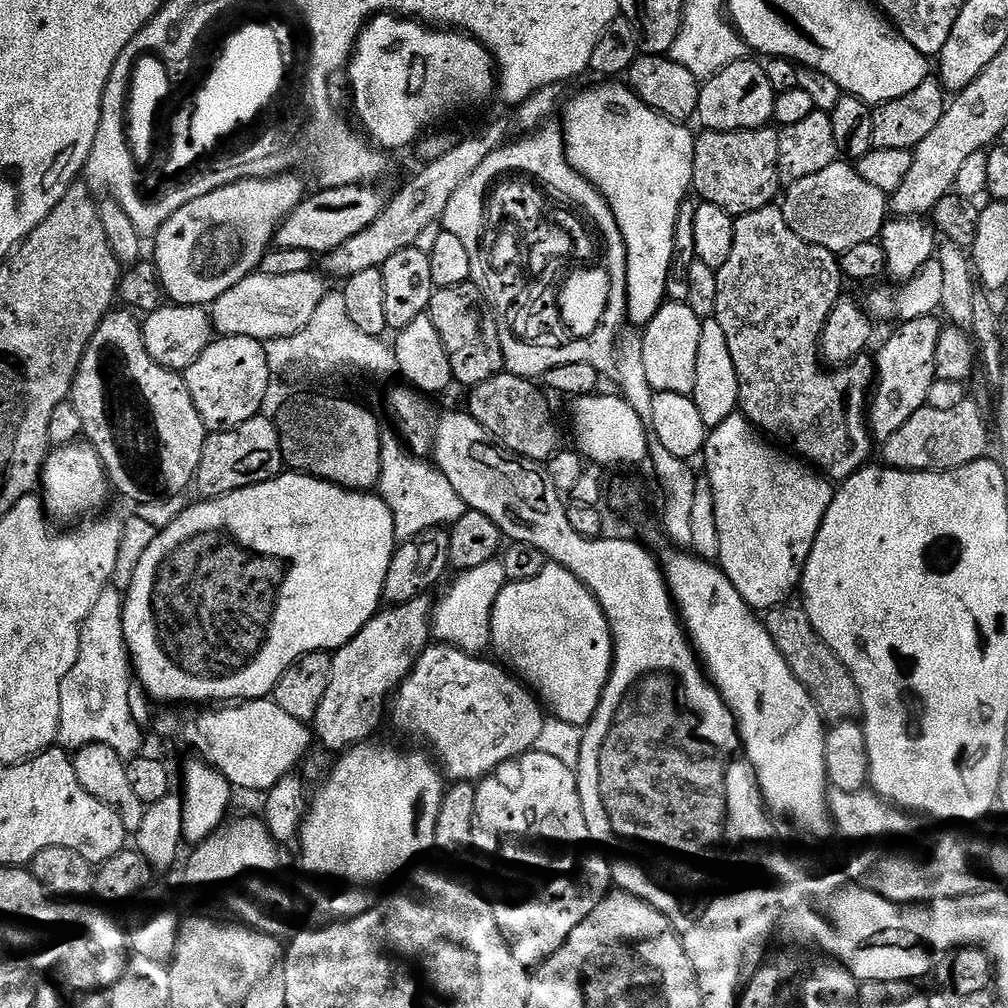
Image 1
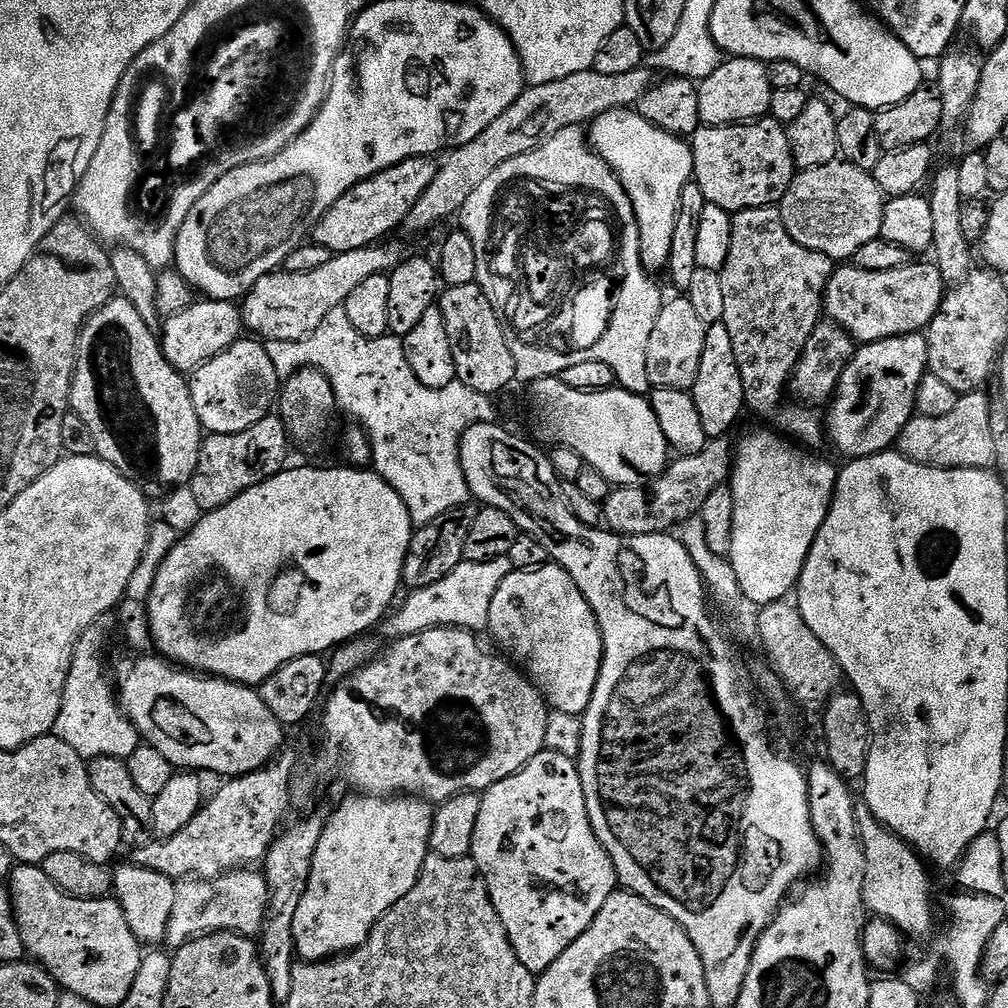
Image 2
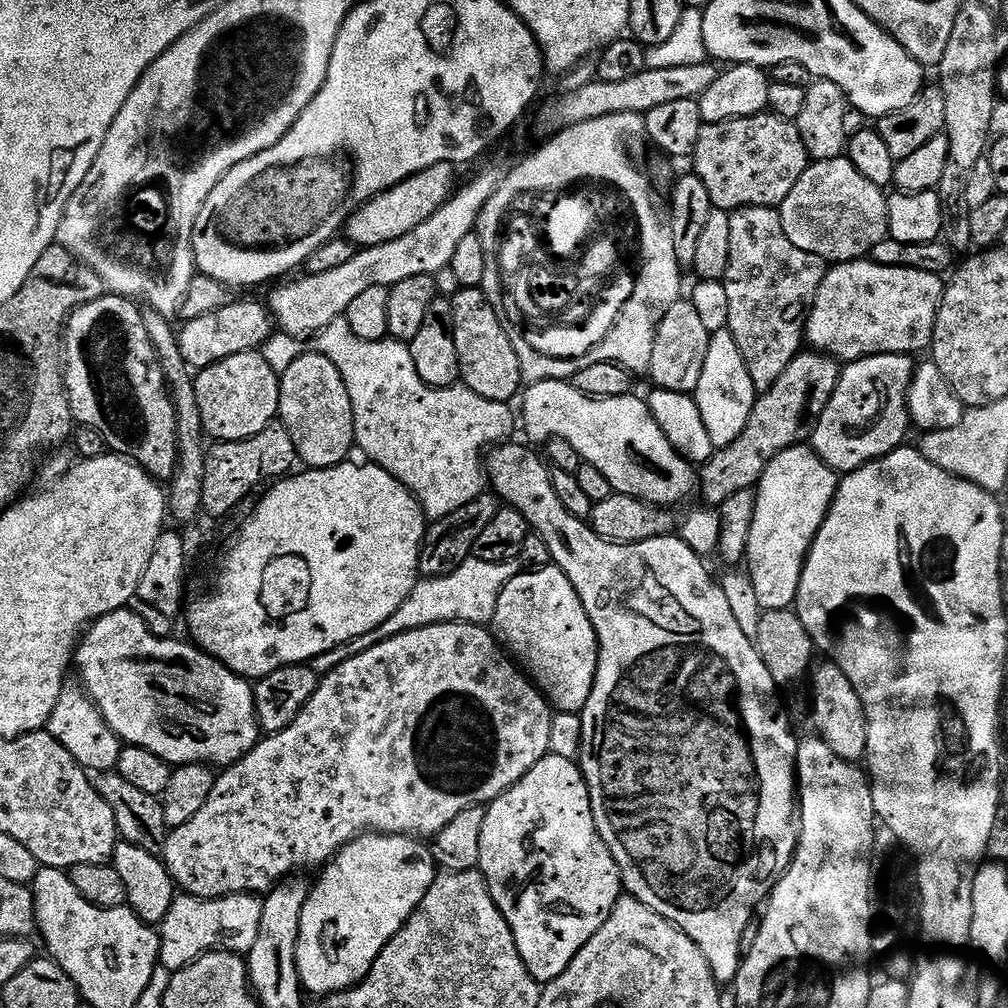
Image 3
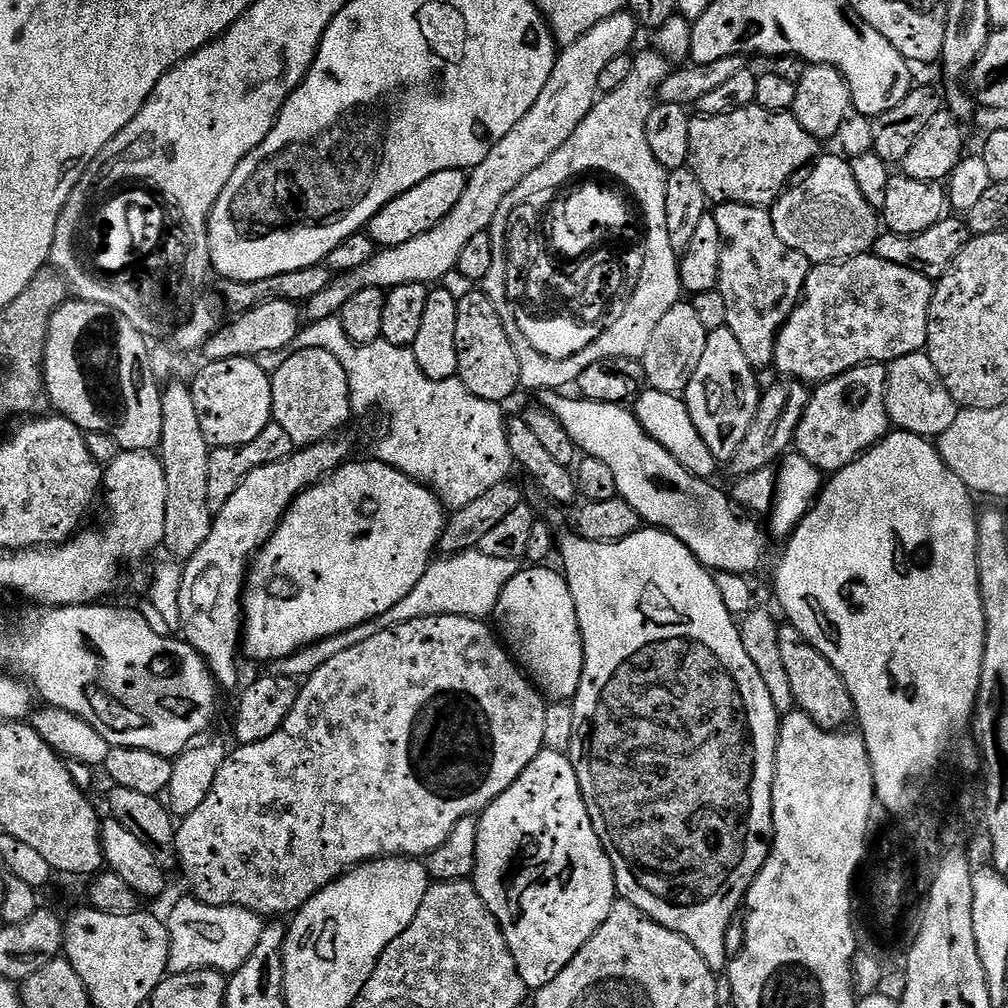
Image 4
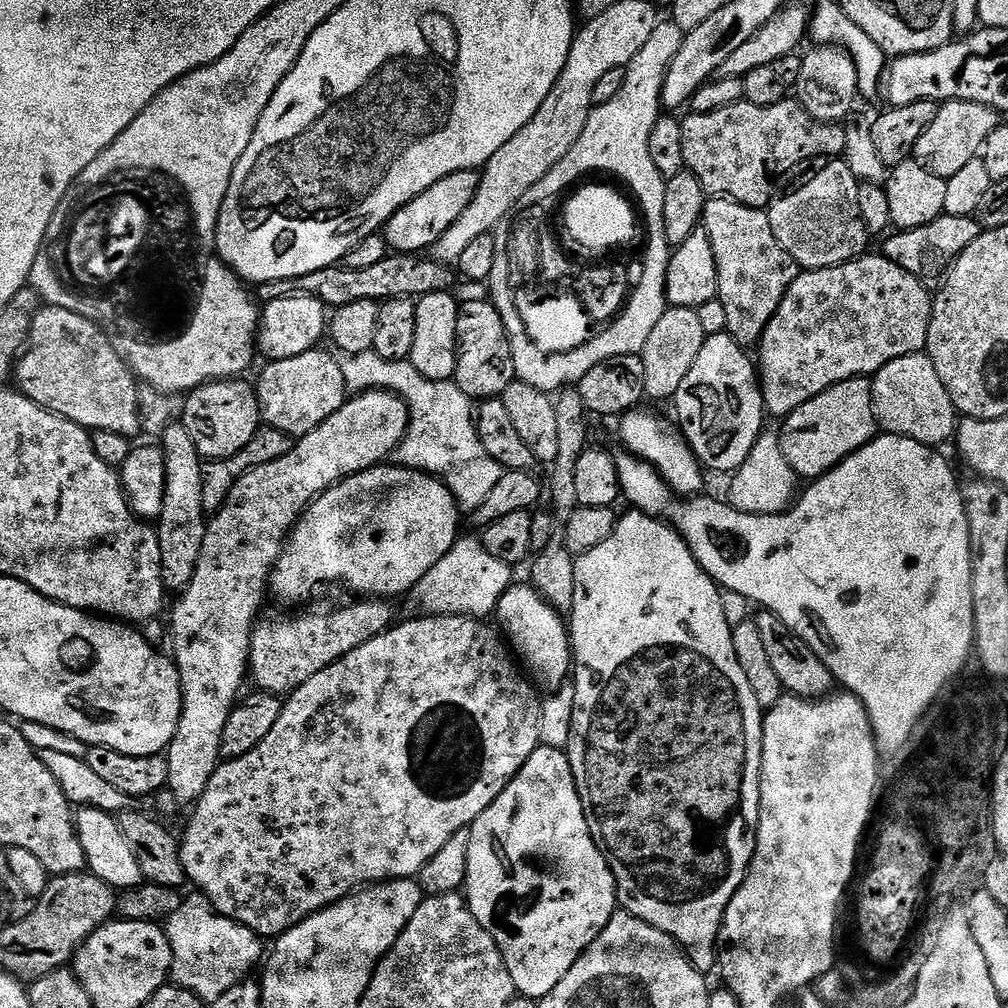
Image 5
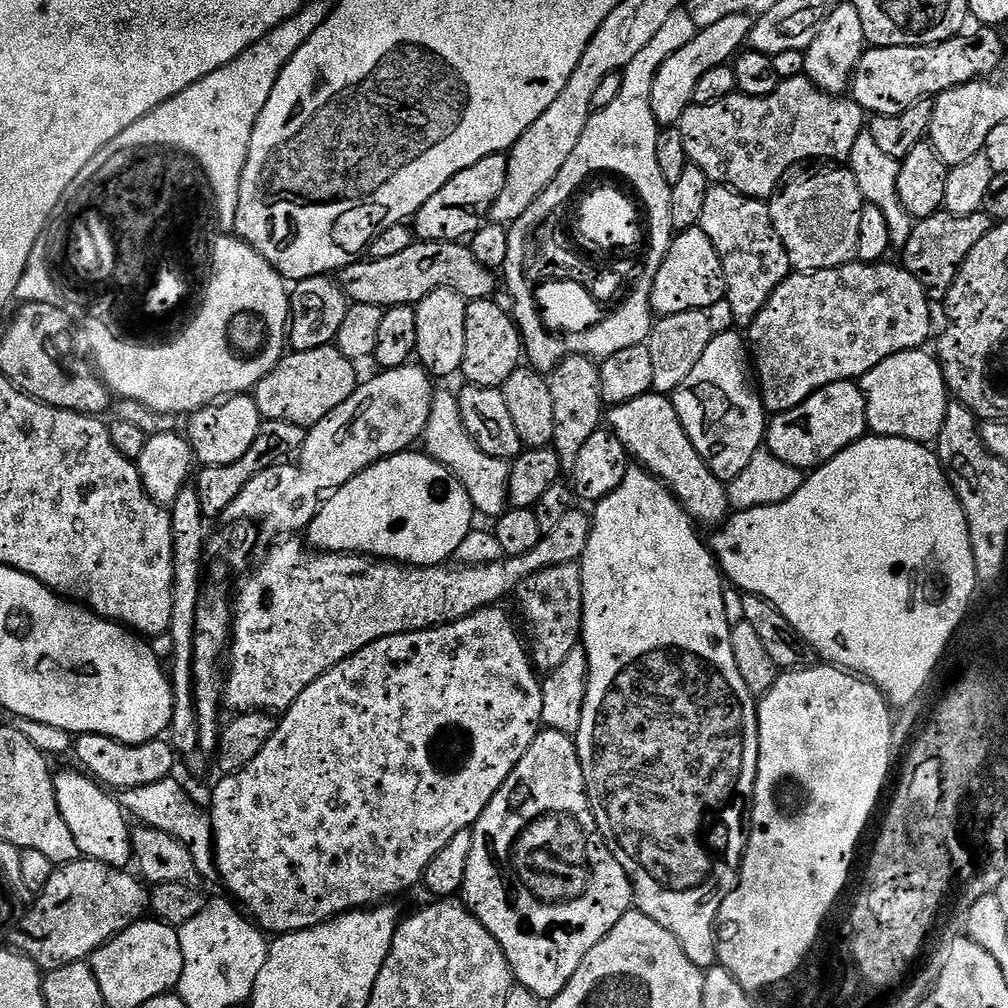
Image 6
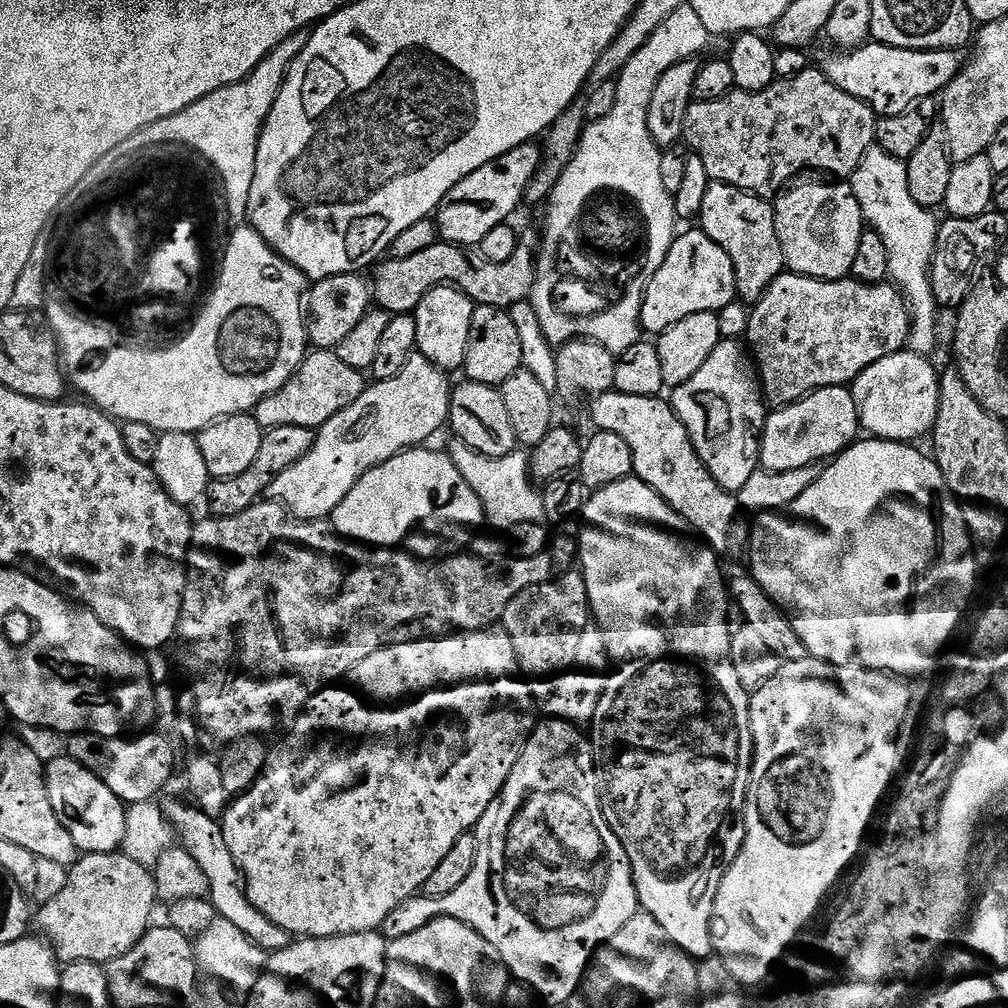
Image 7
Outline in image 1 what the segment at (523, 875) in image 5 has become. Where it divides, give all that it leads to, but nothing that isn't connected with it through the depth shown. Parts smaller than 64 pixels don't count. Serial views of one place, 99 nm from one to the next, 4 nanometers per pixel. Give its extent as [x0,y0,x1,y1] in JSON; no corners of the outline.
[472,750,609,970]

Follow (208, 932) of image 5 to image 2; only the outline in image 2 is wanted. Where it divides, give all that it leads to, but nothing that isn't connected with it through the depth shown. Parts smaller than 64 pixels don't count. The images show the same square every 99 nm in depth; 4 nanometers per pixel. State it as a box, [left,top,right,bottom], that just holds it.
[166,870,268,950]

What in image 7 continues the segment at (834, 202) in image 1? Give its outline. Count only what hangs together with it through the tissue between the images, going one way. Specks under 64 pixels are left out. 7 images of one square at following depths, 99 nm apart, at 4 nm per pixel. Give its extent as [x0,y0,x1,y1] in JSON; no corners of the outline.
[775,183,866,280]

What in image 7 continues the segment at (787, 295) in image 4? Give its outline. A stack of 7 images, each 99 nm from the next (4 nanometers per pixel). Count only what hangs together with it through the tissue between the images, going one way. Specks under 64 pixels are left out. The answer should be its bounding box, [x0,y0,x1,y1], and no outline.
[698,183,785,302]

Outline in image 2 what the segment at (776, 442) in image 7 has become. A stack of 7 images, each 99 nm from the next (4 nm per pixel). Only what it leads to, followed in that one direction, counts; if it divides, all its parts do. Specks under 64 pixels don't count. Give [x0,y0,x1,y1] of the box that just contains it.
[826,332,928,458]

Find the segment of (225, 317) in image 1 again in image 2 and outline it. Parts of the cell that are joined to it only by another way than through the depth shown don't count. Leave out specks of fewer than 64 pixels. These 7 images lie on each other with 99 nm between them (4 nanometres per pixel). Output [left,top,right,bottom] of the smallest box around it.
[242,242,402,341]

